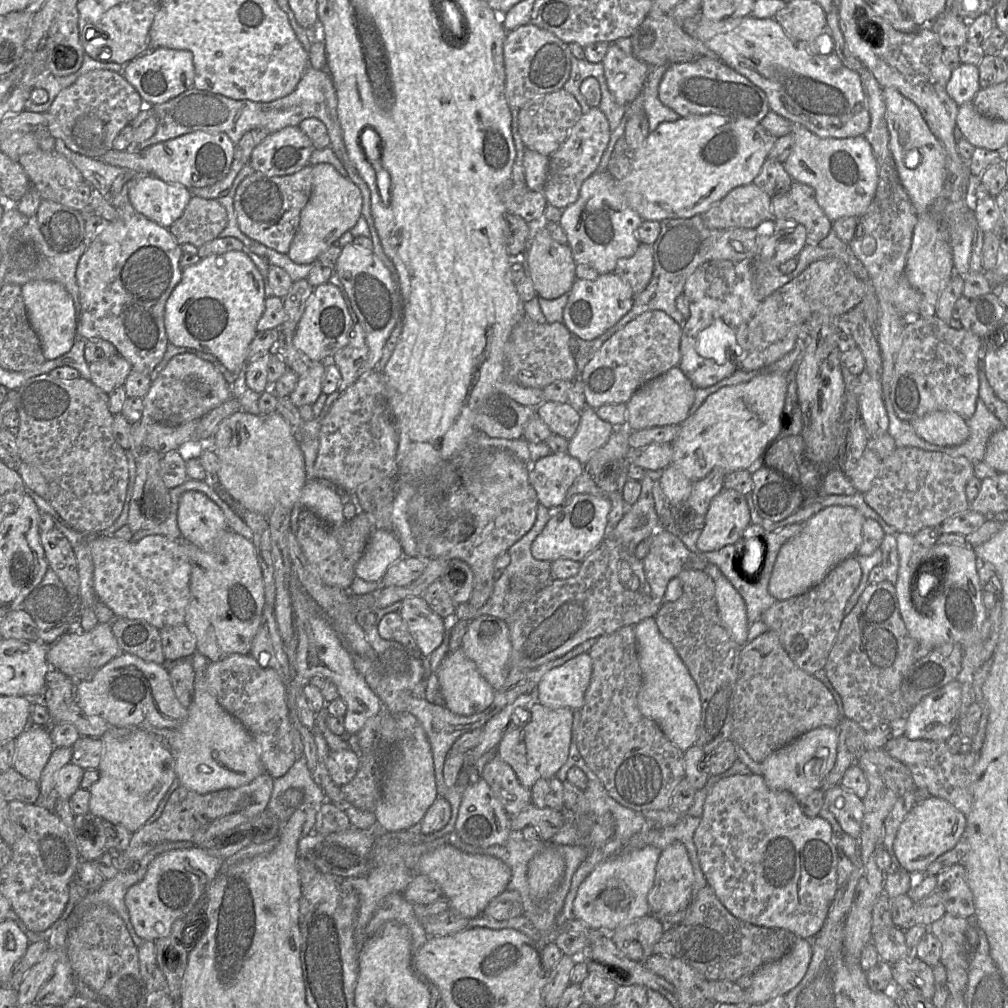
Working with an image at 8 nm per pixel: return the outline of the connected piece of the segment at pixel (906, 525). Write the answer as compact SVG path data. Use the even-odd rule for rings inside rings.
M896 447L891 455L881 460L880 470L870 489L864 493L864 499L897 532L914 535L925 527L941 525L948 518L969 509L966 486L974 476L973 470L974 465L962 456L953 457L915 447Z

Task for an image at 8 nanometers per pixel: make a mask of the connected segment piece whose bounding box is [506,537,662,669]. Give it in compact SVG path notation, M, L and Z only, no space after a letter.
M605 537L599 547L580 563L580 569L575 576L564 580L551 580L550 584L522 603L506 623L512 645L510 668L536 668L563 656L590 638L599 638L624 626L635 626L646 618L655 617L662 603L655 601L651 595L628 590L619 580L620 561L619 543L613 537Z

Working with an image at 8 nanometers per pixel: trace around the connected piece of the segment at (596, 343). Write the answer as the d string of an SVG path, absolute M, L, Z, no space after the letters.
M695 215L691 218L665 219L660 221L660 234L652 245L654 267L651 280L641 293L634 296L633 305L628 313L626 313L614 326L593 340L586 341L575 335L571 335L577 341L578 345L578 351L574 355L577 377L580 377L586 364L593 358L605 341L627 323L645 312L661 310L682 327L686 319L676 308L676 298L683 293L685 282L689 276L705 262L711 260L727 260L731 262L751 260L751 262L753 262L754 292L758 300L762 301L774 291L797 277L812 262L821 259L838 259L834 258L835 251L828 251L828 249L824 249L818 245L806 244L797 257L794 271L784 274L779 270L779 267L762 262L758 257L756 236L758 234L765 234L765 230L771 227L770 225L762 226L764 227L758 227L758 229L709 229L704 225L701 215Z

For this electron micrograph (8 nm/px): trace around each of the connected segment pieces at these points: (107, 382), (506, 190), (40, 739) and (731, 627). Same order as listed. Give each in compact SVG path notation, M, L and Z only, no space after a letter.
M120 354L89 364L90 381L109 394L114 388L124 385L132 370L131 363Z
M512 179L500 190L500 199L507 212L520 216L526 222L541 217L547 207L542 191L532 191L526 184L515 185Z
M28 726L15 739L13 767L39 785L41 773L54 748L46 726Z
M724 575L714 581L714 585L721 621L734 641L743 646L747 643L748 636L748 619L744 599Z

